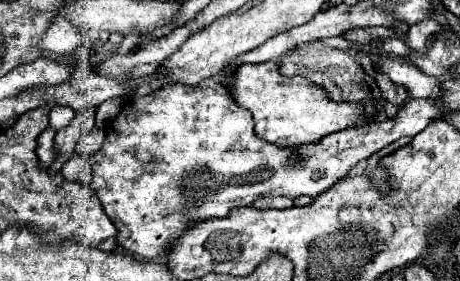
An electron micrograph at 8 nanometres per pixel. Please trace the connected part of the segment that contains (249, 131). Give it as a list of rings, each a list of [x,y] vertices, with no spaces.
[[[209,78],[207,82],[199,82],[195,90],[183,90],[183,86],[163,86],[149,96],[123,104],[119,116],[109,122],[103,148],[89,160],[93,168],[91,188],[117,228],[117,244],[143,260],[161,260],[171,244],[181,238],[185,230],[199,224],[199,220],[227,218],[231,210],[251,206],[251,202],[261,196],[315,198],[323,190],[331,188],[339,178],[345,178],[357,162],[367,160],[401,136],[415,136],[435,118],[441,118],[441,110],[435,102],[427,102],[423,98],[407,100],[393,120],[379,120],[339,130],[307,146],[281,148],[255,136],[251,113],[239,110],[239,106],[231,102],[231,94],[227,94],[225,86],[217,80]]]

